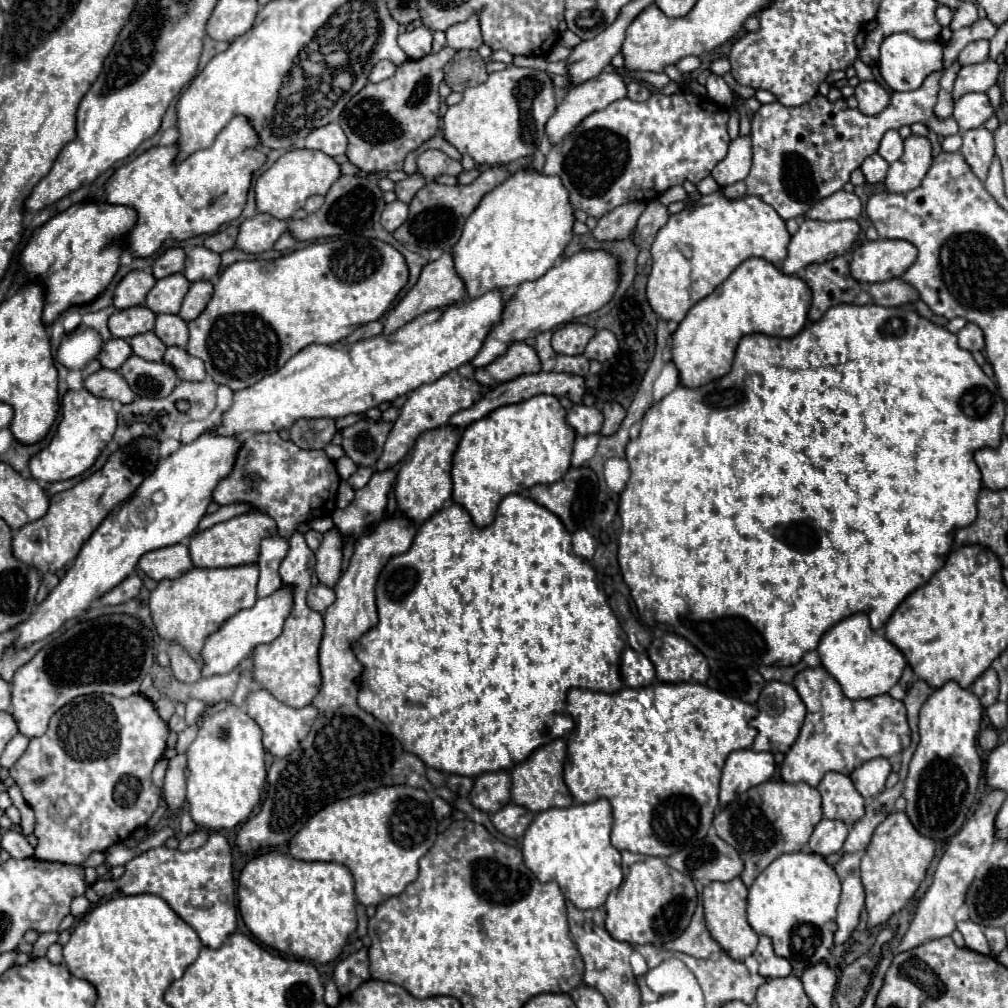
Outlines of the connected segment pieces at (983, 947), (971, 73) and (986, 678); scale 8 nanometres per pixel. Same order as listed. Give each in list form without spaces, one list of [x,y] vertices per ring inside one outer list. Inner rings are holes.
[[[960,921],[960,923],[956,925],[956,929],[964,935],[966,947],[968,947],[970,951],[976,951],[976,953],[982,953],[982,955],[988,953],[988,941],[986,941],[980,925],[976,925],[976,923],[972,923],[972,921]]]
[[[992,59],[976,65],[966,65],[958,71],[952,95],[954,99],[960,99],[964,93],[970,91],[986,93],[992,85],[996,85],[996,77],[998,77],[998,63]]]
[[[988,667],[988,669],[974,681],[972,691],[980,697],[980,701],[982,701],[984,707],[992,705],[992,703],[996,701],[996,697],[998,697],[998,675],[996,675],[996,671],[994,671],[992,667]]]

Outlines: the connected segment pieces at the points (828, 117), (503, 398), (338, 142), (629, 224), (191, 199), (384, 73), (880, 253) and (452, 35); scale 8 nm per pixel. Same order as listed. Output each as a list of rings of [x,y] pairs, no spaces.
[[[978,19],[970,27],[952,31],[952,39],[944,43],[942,71],[930,73],[924,79],[922,87],[918,87],[916,91],[892,93],[888,107],[878,115],[862,115],[862,111],[850,109],[846,105],[846,99],[828,101],[820,93],[802,107],[784,107],[778,101],[762,105],[752,117],[752,169],[744,181],[734,183],[732,187],[724,187],[724,195],[730,199],[756,195],[772,205],[782,219],[802,217],[820,199],[836,193],[844,187],[844,183],[850,181],[850,173],[858,169],[868,155],[878,151],[880,139],[886,131],[920,121],[930,125],[942,137],[958,133],[958,123],[952,117],[946,121],[938,121],[932,113],[938,99],[940,77],[944,69],[948,69],[956,61],[958,53],[968,43],[978,39],[992,39],[996,29],[998,27],[990,19]]]
[[[550,371],[550,373],[532,373],[532,375],[520,375],[512,381],[506,381],[506,383],[498,383],[496,387],[492,387],[488,391],[488,395],[484,395],[478,403],[474,403],[470,409],[464,409],[464,411],[458,411],[450,417],[450,425],[458,427],[458,429],[464,429],[466,425],[470,425],[472,421],[478,421],[482,417],[486,417],[490,411],[494,411],[496,407],[502,407],[502,405],[510,405],[510,403],[520,403],[520,401],[526,401],[534,395],[540,395],[540,393],[548,393],[548,395],[554,395],[554,397],[568,397],[572,403],[580,403],[582,401],[582,395],[584,395],[584,377],[582,375],[566,375],[566,373],[556,373],[556,371]]]
[[[336,121],[328,123],[326,127],[314,129],[306,137],[308,149],[318,149],[318,151],[324,151],[326,155],[332,155],[332,157],[346,153],[346,145],[348,145],[348,139]]]
[[[642,201],[620,205],[614,211],[610,211],[608,215],[604,215],[602,219],[598,219],[598,225],[592,231],[592,235],[598,241],[612,241],[612,239],[628,237],[630,231],[634,231],[636,221],[642,215],[642,211],[644,211]]]
[[[236,115],[218,133],[212,147],[196,151],[194,155],[182,159],[180,163],[176,161],[178,149],[180,149],[178,143],[172,143],[166,147],[150,147],[148,151],[138,155],[128,165],[122,165],[120,169],[116,169],[116,173],[112,175],[112,179],[106,187],[108,189],[108,197],[106,197],[108,203],[130,205],[138,211],[138,221],[136,221],[134,229],[130,231],[130,235],[126,237],[128,249],[136,257],[150,257],[168,239],[182,241],[182,239],[196,237],[196,235],[204,235],[204,233],[212,235],[220,229],[220,225],[230,223],[232,219],[240,217],[240,213],[246,205],[248,189],[252,185],[252,175],[266,163],[264,147],[260,143],[254,127],[250,127],[250,119],[246,119],[246,115]]]
[[[378,61],[378,63],[374,65],[372,73],[370,73],[370,81],[372,81],[372,83],[378,83],[378,81],[382,81],[382,79],[388,79],[388,77],[394,75],[394,71],[396,71],[396,65],[394,65],[394,63],[390,63],[390,61]]]
[[[876,239],[862,243],[850,261],[850,273],[858,281],[888,281],[902,277],[914,263],[918,249],[904,239]]]
[[[478,15],[452,25],[446,31],[446,41],[452,49],[478,49],[482,45],[482,31],[478,27]]]

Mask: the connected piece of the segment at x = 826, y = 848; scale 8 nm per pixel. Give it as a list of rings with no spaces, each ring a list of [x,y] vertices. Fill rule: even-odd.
[[[822,819],[816,827],[814,833],[810,837],[810,849],[822,855],[830,855],[830,853],[838,853],[846,841],[848,835],[848,825],[838,821],[838,819]]]

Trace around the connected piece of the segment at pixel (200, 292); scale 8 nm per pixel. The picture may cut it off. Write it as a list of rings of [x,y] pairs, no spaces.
[[[198,281],[198,283],[192,283],[190,285],[190,291],[186,293],[184,297],[184,303],[182,303],[182,309],[180,309],[180,317],[184,321],[192,321],[196,319],[206,303],[212,299],[212,283],[210,281]]]

